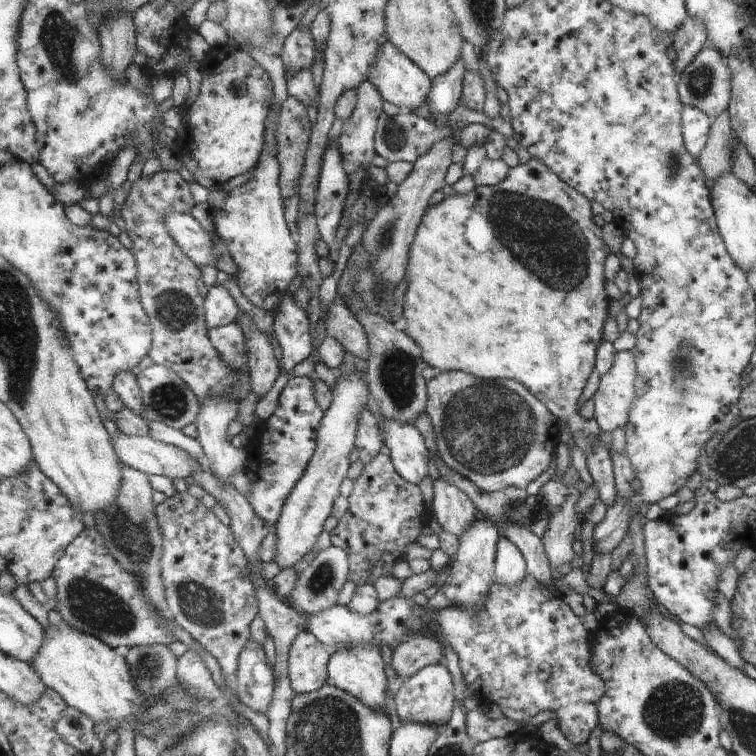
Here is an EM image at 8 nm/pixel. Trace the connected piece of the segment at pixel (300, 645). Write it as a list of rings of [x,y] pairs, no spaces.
[[[301,632],[290,649],[290,679],[295,694],[311,694],[325,686],[331,660],[330,646],[311,632]]]

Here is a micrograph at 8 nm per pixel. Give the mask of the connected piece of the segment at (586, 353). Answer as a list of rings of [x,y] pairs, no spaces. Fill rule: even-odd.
[[[532,158],[527,164],[518,164],[516,167],[510,168],[508,170],[508,175],[504,178],[503,181],[497,183],[496,185],[489,186],[478,186],[473,190],[473,192],[468,195],[461,195],[459,193],[453,194],[453,196],[445,197],[440,203],[437,205],[432,205],[428,208],[428,211],[425,213],[424,220],[419,225],[415,242],[412,244],[410,248],[410,259],[408,264],[408,270],[406,271],[407,278],[407,290],[404,296],[404,306],[403,306],[403,326],[406,333],[419,344],[422,348],[422,357],[425,362],[435,368],[438,368],[441,373],[451,372],[451,371],[465,371],[466,373],[472,374],[473,376],[483,378],[485,380],[503,380],[503,379],[513,379],[521,382],[521,384],[525,384],[527,388],[535,396],[540,397],[542,401],[547,405],[549,412],[553,413],[553,416],[556,416],[561,422],[565,422],[567,424],[566,428],[569,429],[571,433],[571,438],[573,439],[573,444],[583,452],[583,454],[589,454],[589,452],[593,452],[593,444],[597,442],[597,438],[599,438],[598,434],[600,432],[600,428],[597,424],[594,423],[584,423],[581,416],[577,414],[577,406],[575,406],[575,402],[577,402],[577,398],[579,398],[579,394],[581,394],[581,390],[583,390],[583,386],[585,386],[585,382],[587,382],[587,378],[589,378],[589,374],[591,374],[591,370],[593,370],[593,358],[596,358],[595,348],[597,348],[597,344],[601,342],[601,326],[603,326],[603,320],[605,320],[605,314],[607,314],[607,296],[605,296],[605,290],[603,290],[603,260],[607,254],[609,254],[609,248],[605,246],[605,242],[601,240],[601,228],[597,228],[595,224],[593,224],[593,216],[591,216],[591,210],[589,210],[589,199],[582,193],[578,193],[576,189],[572,186],[565,184],[565,181],[562,181],[560,177],[556,175],[549,169],[546,164],[543,164],[541,160],[537,160],[536,158]]]

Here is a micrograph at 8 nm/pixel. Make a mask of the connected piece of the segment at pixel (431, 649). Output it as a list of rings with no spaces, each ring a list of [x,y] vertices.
[[[417,635],[392,650],[390,665],[398,676],[411,678],[423,668],[443,662],[443,646],[429,635]]]

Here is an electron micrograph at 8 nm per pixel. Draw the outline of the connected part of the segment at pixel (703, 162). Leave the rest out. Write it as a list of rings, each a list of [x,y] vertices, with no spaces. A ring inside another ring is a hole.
[[[726,111],[712,119],[709,134],[697,156],[697,164],[705,178],[717,180],[723,172],[730,172],[734,132]]]

